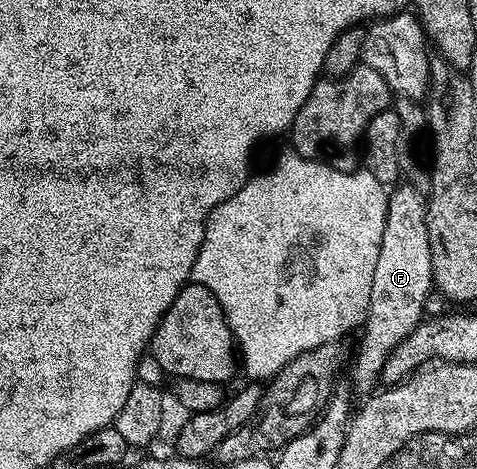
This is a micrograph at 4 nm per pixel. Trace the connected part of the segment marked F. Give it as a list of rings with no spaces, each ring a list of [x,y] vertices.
[[[397,185],[389,191],[387,221],[383,229],[383,241],[379,245],[379,261],[375,261],[375,278],[371,281],[371,305],[360,332],[361,344],[353,359],[353,383],[359,390],[369,393],[378,386],[381,370],[398,345],[426,318],[425,303],[434,294],[433,270],[431,269],[431,245],[425,216],[426,196],[412,185]]]

